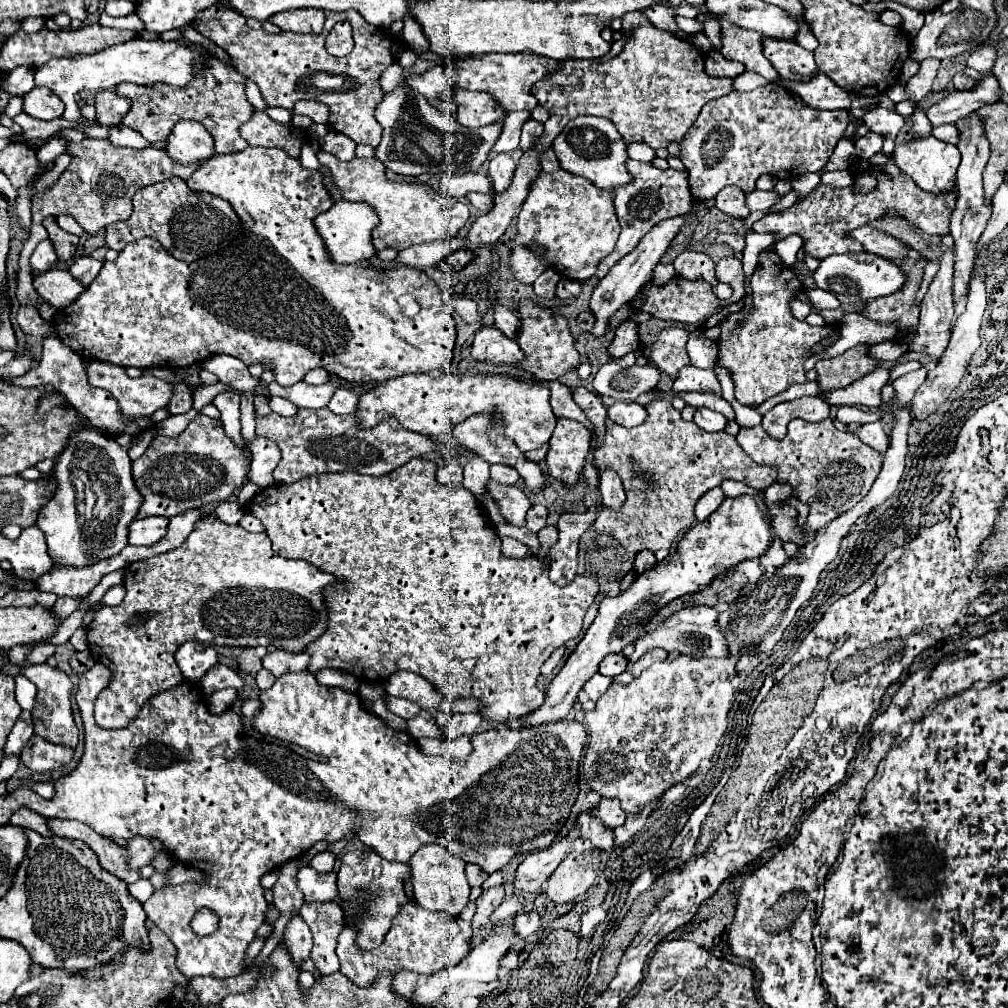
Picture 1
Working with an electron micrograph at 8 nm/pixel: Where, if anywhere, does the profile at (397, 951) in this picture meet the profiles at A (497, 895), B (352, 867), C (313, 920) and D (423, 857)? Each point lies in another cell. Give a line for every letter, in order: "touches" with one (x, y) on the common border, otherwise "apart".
A: touches (471, 929)
B: touches (383, 936)
C: touches (336, 947)
D: touches (435, 910)

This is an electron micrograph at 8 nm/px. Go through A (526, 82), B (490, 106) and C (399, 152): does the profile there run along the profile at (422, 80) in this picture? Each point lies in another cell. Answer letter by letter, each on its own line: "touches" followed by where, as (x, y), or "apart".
A: touches (446, 76)
B: touches (451, 93)
C: touches (418, 92)

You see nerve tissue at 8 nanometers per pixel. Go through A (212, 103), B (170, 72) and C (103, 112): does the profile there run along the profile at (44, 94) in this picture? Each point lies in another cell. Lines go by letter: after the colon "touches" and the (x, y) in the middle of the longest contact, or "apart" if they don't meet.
A: apart
B: touches (56, 94)
C: apart

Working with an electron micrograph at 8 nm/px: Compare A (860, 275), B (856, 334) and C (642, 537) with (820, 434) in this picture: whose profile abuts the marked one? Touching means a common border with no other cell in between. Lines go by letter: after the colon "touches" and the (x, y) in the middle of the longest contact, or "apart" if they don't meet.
A: apart
B: apart
C: touches (753, 459)

